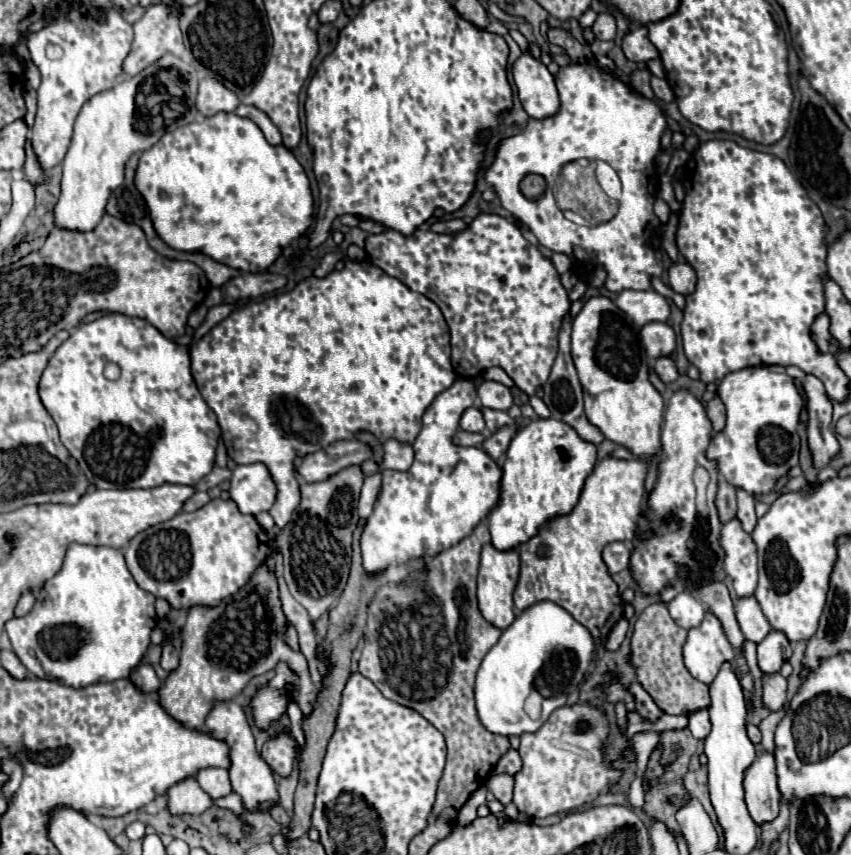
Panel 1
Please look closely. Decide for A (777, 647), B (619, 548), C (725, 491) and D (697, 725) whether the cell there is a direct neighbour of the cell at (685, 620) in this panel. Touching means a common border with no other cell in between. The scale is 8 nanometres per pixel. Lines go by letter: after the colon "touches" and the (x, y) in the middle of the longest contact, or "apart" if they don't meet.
A: apart
B: apart
C: apart
D: apart

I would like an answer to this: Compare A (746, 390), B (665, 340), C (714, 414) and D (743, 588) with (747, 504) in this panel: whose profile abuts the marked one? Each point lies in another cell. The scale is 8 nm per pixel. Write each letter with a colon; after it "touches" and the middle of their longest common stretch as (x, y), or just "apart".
A: touches (745, 491)
B: apart
C: apart
D: touches (742, 526)

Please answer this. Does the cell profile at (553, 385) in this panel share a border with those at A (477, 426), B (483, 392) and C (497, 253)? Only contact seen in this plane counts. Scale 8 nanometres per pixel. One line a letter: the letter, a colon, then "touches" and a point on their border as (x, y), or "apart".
A: apart
B: apart
C: touches (557, 348)

